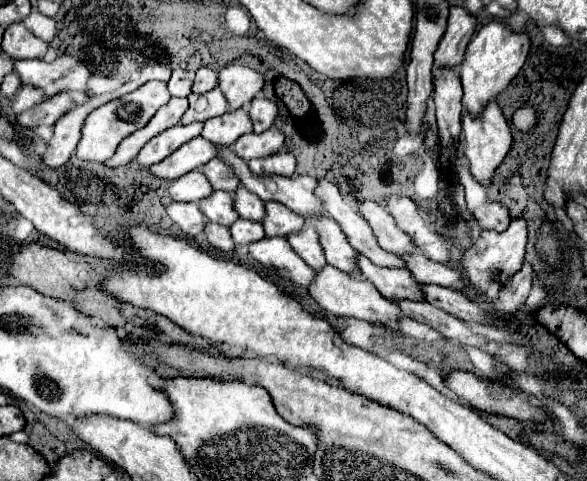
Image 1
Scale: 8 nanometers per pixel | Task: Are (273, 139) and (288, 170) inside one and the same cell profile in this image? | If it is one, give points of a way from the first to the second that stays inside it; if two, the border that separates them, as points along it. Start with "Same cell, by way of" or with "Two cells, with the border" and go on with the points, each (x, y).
Two cells, with the border (248, 163), (250, 160), (260, 159), (264, 156), (271, 156), (272, 154), (275, 154), (276, 152), (279, 152), (281, 151), (281, 149), (283, 149)

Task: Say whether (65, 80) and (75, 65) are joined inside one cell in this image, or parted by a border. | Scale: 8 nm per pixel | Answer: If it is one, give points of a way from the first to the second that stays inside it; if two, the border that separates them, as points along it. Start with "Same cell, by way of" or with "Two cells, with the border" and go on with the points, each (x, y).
Same cell, by way of (75, 76)

